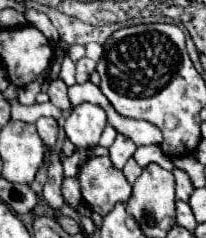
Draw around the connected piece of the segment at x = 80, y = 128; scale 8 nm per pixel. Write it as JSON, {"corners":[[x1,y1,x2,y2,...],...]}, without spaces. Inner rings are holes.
{"corners":[[79,104,65,120,65,134,77,148,91,148,99,144,99,136,107,126,107,116,101,106]]}

